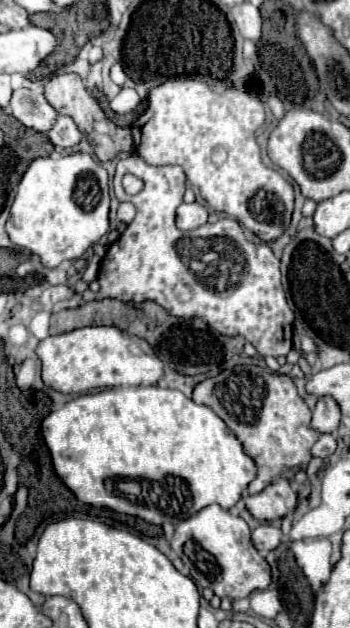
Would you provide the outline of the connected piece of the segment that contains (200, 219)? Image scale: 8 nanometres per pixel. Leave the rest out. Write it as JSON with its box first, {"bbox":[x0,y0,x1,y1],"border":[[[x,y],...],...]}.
{"bbox":[177,202,207,230],"border":[[[199,202],[181,204],[177,208],[177,228],[179,230],[195,230],[207,222],[207,208]]]}

